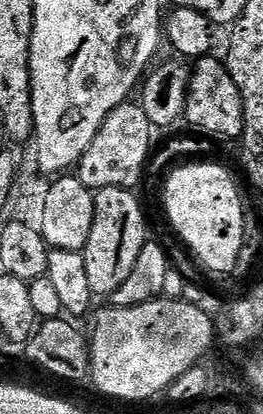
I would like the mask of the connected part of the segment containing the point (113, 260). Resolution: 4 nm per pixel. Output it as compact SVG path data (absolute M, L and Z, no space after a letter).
M106 187L95 194L92 233L88 233L84 252L88 285L94 290L95 296L109 297L128 280L128 275L136 265L136 257L140 257L148 240L146 215L134 194L133 190L125 187Z

